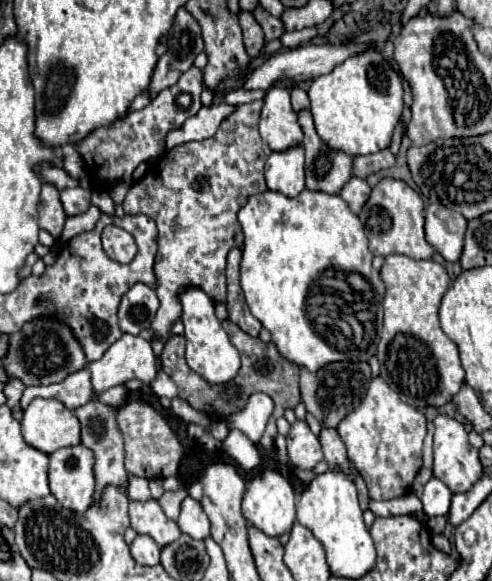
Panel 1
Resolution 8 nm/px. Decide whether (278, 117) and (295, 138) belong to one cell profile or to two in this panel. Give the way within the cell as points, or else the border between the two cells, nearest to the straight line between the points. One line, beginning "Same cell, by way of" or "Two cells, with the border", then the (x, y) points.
Same cell, by way of (290, 127)

